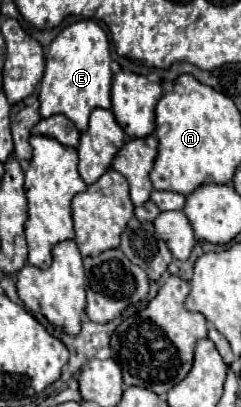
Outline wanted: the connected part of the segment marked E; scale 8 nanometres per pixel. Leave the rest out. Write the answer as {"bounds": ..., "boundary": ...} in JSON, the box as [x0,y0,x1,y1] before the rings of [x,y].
{"bounds":[39,19,111,133],"boundary":[[[91,19],[71,23],[65,27],[53,43],[47,47],[45,75],[39,85],[41,117],[51,117],[61,113],[69,117],[79,133],[89,127],[89,115],[93,109],[111,109],[111,55],[109,39],[105,31]]]}

